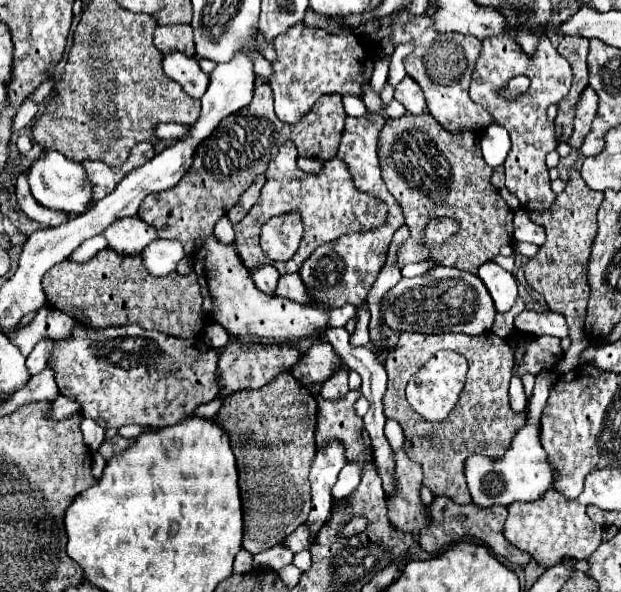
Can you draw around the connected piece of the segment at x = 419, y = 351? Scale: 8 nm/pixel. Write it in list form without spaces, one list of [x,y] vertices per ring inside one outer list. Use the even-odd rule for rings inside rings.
[[[401,333],[399,341],[385,359],[385,369],[389,373],[389,385],[385,393],[385,415],[395,419],[405,433],[405,453],[409,459],[421,463],[423,485],[433,495],[445,495],[455,503],[471,503],[467,483],[465,483],[465,457],[481,453],[493,459],[507,453],[513,437],[525,425],[525,413],[515,413],[509,405],[509,379],[513,369],[513,349],[511,345],[495,333],[471,335],[421,335],[421,333]],[[441,349],[451,349],[461,353],[469,361],[467,383],[461,397],[449,417],[441,423],[429,423],[419,413],[411,409],[405,399],[405,385],[409,379]]]

